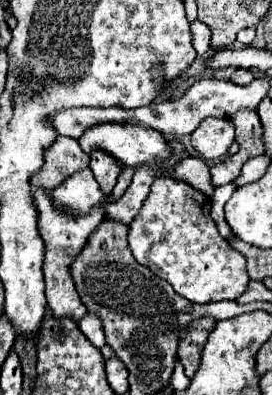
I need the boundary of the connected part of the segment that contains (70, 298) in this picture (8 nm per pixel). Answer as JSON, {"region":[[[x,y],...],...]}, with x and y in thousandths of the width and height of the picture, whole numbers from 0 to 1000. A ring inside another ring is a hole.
{"region":[[[136,473],[121,484],[121,499],[129,499],[129,514],[136,514],[136,529],[143,529],[143,585],[151,585],[151,600],[165,610],[165,666],[158,666],[158,691],[165,691],[165,752],[173,752],[173,777],[188,787],[188,797],[202,808],[232,808],[232,803],[254,803],[268,808],[276,818],[290,818],[320,782],[313,772],[298,767],[290,757],[290,742],[276,732],[276,716],[261,706],[261,691],[254,691],[254,671],[261,661],[283,651],[283,635],[305,630],[305,620],[320,615],[327,595],[357,580],[364,559],[379,559],[379,534],[371,529],[342,529],[320,549],[290,549],[290,554],[268,554],[268,549],[246,549],[239,539],[217,539],[210,529],[188,524],[188,509],[173,499],[173,489]]]}

